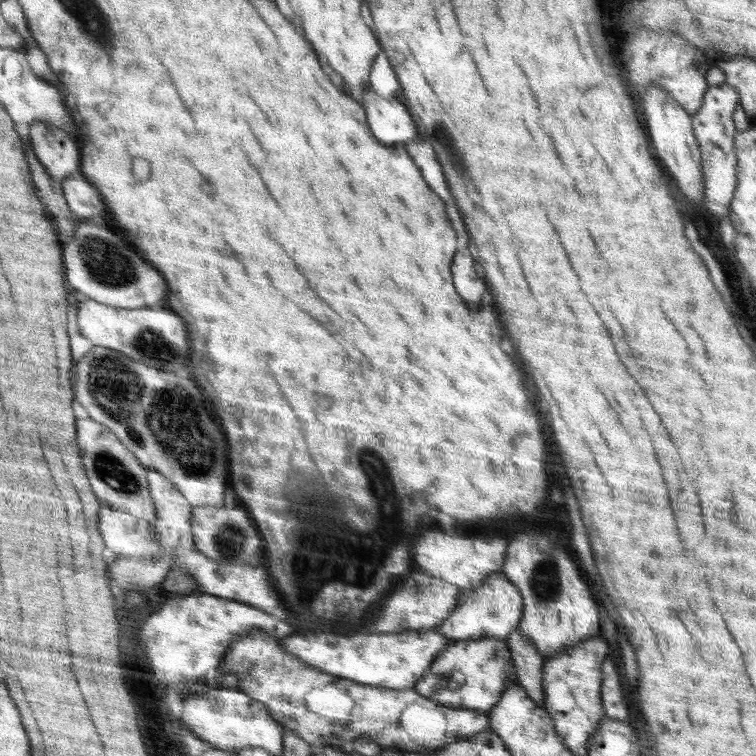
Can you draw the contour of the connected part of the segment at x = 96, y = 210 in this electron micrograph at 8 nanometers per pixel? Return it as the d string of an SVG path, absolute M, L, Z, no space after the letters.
M80 172L65 178L61 182L61 187L68 208L75 218L88 218L107 212L97 188Z

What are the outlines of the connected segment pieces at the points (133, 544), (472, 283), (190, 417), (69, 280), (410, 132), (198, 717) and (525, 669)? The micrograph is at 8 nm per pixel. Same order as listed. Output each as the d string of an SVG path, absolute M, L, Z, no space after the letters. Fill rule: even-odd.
M104 503L99 505L98 530L102 535L108 555L128 556L129 558L148 558L159 554L160 545L149 521L137 519L126 511L118 510Z
M470 248L456 252L454 264L452 264L452 275L456 292L468 302L470 310L478 311L486 284L482 280L482 274L478 272L478 264Z
M92 348L88 354L80 359L76 364L76 372L72 370L76 378L72 378L72 384L74 388L74 394L76 398L87 412L90 412L90 419L107 426L119 439L120 442L130 451L135 458L138 458L138 462L144 466L147 470L156 470L160 474L168 477L175 485L176 488L184 495L184 498L191 504L192 507L199 507L204 505L210 505L213 507L224 506L224 494L226 494L226 440L224 440L224 434L222 430L218 428L218 424L210 418L208 410L206 410L206 402L204 402L204 396L200 392L200 388L196 386L194 380L188 380L188 378L178 378L176 373L160 370L156 368L150 368L146 364L140 364L140 362L134 362L132 358L128 358L122 354L118 356L120 352L112 352L108 348Z
M82 224L75 228L72 240L62 242L62 250L66 285L74 296L123 309L166 306L167 294L164 278L146 260L138 256L138 252L131 247L129 242L124 241L115 233L112 234L110 228L100 228L96 224Z
M370 88L364 89L363 100L368 125L383 145L406 145L416 136L416 126L400 102L384 99Z
M224 687L205 688L190 692L182 701L180 722L212 746L231 753L248 747L264 748L275 755L283 753L284 728L269 715L268 709L262 703L250 698L244 691Z
M517 628L506 637L506 642L519 685L536 703L536 706L543 708L545 694L542 681L546 658L536 650L534 643Z

